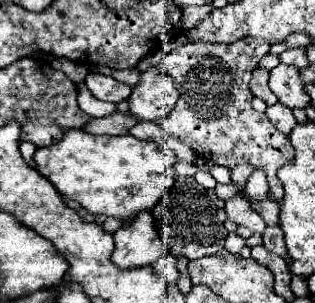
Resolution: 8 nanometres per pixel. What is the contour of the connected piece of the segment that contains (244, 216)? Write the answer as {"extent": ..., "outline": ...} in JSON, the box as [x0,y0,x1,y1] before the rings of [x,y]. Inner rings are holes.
{"extent":[226,196,266,234],"outline":[[[242,196],[226,200],[226,214],[228,220],[246,226],[250,232],[262,234],[266,230],[266,222],[262,220],[262,216],[256,210],[252,210],[252,206],[246,200],[242,200]]]}

